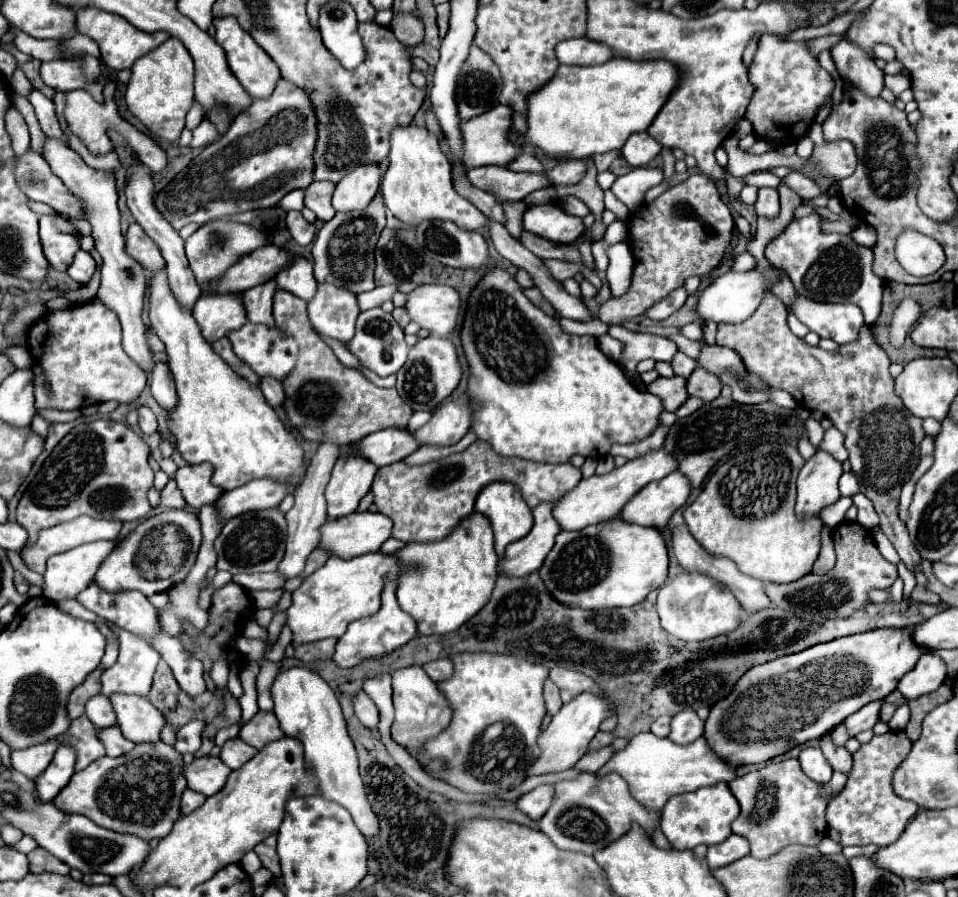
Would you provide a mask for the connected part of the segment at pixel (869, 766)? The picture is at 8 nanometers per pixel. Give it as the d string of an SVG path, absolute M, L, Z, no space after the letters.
M889 731L885 735L875 735L853 755L853 771L847 785L829 801L827 807L827 825L841 833L841 845L891 845L917 815L919 805L909 799L901 799L893 791L893 773L909 751L911 741L907 735L903 731Z

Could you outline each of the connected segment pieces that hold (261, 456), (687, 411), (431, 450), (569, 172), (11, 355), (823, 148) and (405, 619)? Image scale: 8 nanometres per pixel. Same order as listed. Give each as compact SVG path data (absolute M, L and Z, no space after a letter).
M161 269L153 273L151 287L149 287L149 319L151 329L155 329L157 337L165 343L167 355L169 355L169 369L175 377L177 385L177 405L173 411L167 411L167 429L175 437L175 445L179 445L179 453L187 463L211 463L213 465L213 477L211 483L217 487L231 491L237 489L253 479L261 477L273 477L277 481L289 481L295 487L299 487L301 477L305 475L305 459L303 449L295 441L293 433L285 429L285 425L279 421L277 413L269 407L265 397L261 395L259 387L253 387L243 377L239 377L215 351L213 347L201 337L201 331L191 315L191 309L185 309L175 299L173 291L169 289L167 271Z
M689 397L689 399L675 411L675 415L677 415L677 419L683 419L683 417L691 415L693 411L697 411L701 405L703 405L701 399L697 399L697 397Z
M469 431L469 433L467 433L459 443L455 443L455 445L445 447L431 445L423 446L410 456L406 457L403 461L408 465L423 465L447 457L453 453L461 453L461 451L465 451L467 445L471 445L473 441L475 441L475 433Z
M577 159L577 161L561 161L553 169L549 169L545 175L551 179L553 185L575 185L583 179L585 173L587 173L585 161Z
M11 347L4 352L17 369L31 367L34 363L29 349L26 347Z
M819 123L811 125L809 137L815 143L815 151L813 151L811 159L815 159L817 167L825 171L825 177L817 177L815 183L819 183L821 190L827 193L832 184L843 179L843 177L849 177L855 171L859 157L857 157L853 143L849 143L849 141L827 143L823 139Z
M387 581L385 589L383 589L383 597L381 597L381 609L379 613L375 613L373 617L365 617L359 621L353 621L347 629L347 633L337 641L335 653L333 653L333 661L343 667L355 667L357 663L361 663L365 657L375 657L381 653L389 653L393 649L403 647L407 641L411 641L417 635L417 627L415 627L415 619L411 615L407 615L405 611L401 611L397 597L395 597L395 585L391 581Z

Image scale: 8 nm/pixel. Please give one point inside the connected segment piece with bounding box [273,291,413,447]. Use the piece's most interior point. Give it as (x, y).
(325, 401)

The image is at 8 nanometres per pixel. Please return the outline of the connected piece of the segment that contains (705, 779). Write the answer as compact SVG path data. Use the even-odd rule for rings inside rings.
M653 733L635 735L623 751L617 751L599 771L599 775L607 775L609 771L617 771L627 783L631 795L647 809L661 811L669 797L679 793L697 791L701 787L711 787L717 783L731 783L737 777L737 767L721 759L707 743L705 737L689 743L675 745L669 739L657 739Z

